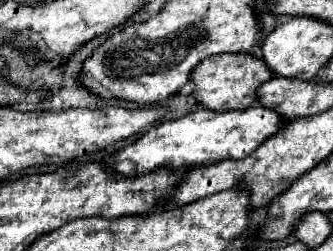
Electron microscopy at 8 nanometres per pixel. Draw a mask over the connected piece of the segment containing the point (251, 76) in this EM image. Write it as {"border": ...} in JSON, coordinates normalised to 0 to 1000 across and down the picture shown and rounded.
{"border":[[[670,215],[658,231],[622,231],[610,239],[574,295],[580,327],[580,375],[604,422],[622,438],[742,438],[754,414],[766,414],[766,359],[820,311],[814,279],[790,263],[790,247],[754,215]]]}

